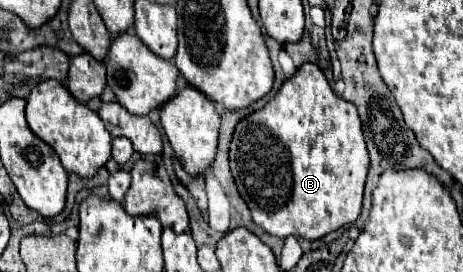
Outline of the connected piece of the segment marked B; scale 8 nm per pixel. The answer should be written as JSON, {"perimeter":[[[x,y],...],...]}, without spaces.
{"perimeter":[[[314,63],[298,67],[262,109],[244,117],[236,125],[230,143],[230,171],[238,193],[248,203],[254,223],[280,239],[294,235],[316,241],[348,223],[354,223],[362,211],[368,163],[370,159],[356,107],[332,91],[326,75]]]}

